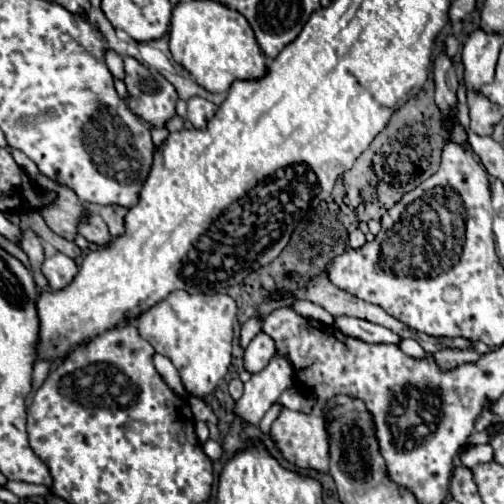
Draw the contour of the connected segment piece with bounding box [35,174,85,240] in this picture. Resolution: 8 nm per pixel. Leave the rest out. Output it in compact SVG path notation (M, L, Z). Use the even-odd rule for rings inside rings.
M39 174L35 178L37 186L43 188L43 190L55 190L59 192L55 204L39 210L41 216L47 220L47 226L57 232L59 236L67 238L67 240L73 240L77 236L77 228L79 228L79 222L83 220L85 216L85 206L83 202L77 198L77 194L65 186L65 184L57 184L53 182L51 178Z

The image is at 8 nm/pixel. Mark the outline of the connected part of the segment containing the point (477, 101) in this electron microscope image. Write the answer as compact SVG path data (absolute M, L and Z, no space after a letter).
M467 90L467 102L471 114L469 130L479 136L489 136L493 132L493 126L501 120L501 106L493 104L483 94L475 94L473 90Z

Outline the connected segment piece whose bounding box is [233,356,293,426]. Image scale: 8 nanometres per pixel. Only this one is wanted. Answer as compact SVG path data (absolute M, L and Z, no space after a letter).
M273 356L263 372L253 374L251 380L245 382L245 394L235 402L233 414L245 424L257 426L271 404L277 402L281 392L289 386L293 386L291 364L287 364L283 356Z

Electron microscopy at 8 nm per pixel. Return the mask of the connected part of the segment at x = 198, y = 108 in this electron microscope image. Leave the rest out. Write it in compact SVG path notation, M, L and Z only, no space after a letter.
M193 96L187 100L187 118L195 128L205 128L207 122L215 116L217 106L205 98Z

